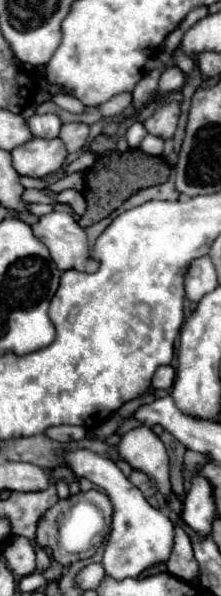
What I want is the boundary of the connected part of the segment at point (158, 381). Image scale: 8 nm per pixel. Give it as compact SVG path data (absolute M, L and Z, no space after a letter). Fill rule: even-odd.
M160 366L152 378L154 390L168 390L174 382L174 368L172 366Z

